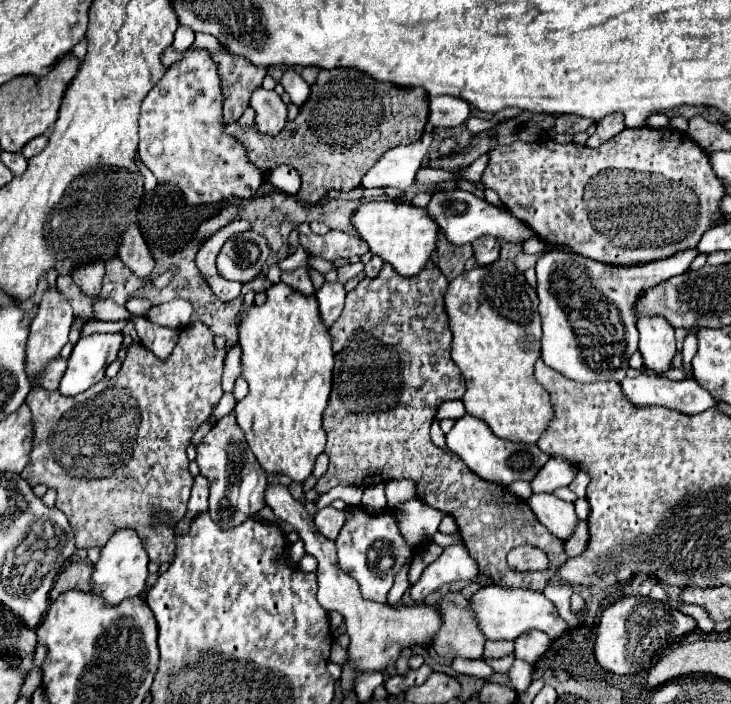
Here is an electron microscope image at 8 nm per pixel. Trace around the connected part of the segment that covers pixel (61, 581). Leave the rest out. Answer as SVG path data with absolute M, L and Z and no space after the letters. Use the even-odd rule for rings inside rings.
M80 560L80 562L68 564L66 570L54 582L52 596L60 596L60 594L64 594L68 590L88 592L88 588L90 588L90 572L92 572L92 564L90 562Z

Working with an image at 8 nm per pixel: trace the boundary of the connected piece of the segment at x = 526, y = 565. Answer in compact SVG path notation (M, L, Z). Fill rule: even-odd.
M518 546L508 554L508 566L512 570L544 570L550 568L546 554L532 546Z

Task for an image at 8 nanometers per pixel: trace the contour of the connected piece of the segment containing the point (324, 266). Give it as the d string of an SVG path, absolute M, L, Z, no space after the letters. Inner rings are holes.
M309 256L308 257L308 264L312 269L315 269L322 274L327 273L328 271L335 269L335 266L332 262L324 260L319 256Z

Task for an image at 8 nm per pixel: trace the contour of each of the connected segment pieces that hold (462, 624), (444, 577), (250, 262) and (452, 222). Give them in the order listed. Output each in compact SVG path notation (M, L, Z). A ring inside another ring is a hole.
M460 592L446 594L438 600L442 612L442 628L432 646L444 658L482 658L486 636L478 628L468 598Z
M462 544L446 548L432 566L426 566L420 580L410 588L410 596L416 602L422 602L430 592L440 588L442 584L454 580L474 580L478 576L478 564L468 556Z
M252 230L234 234L226 240L216 258L218 274L226 280L246 284L258 276L268 258L268 252L270 248L262 234Z
M448 188L444 192L434 192L432 200L428 204L428 212L430 212L430 216L434 216L436 224L446 234L446 238L456 246L474 242L482 236L506 240L510 244L524 244L526 240L536 236L534 230L530 230L530 226L524 224L522 220L514 218L510 210L496 206L496 204L490 204L490 202L474 196L472 192L464 192L460 188Z

